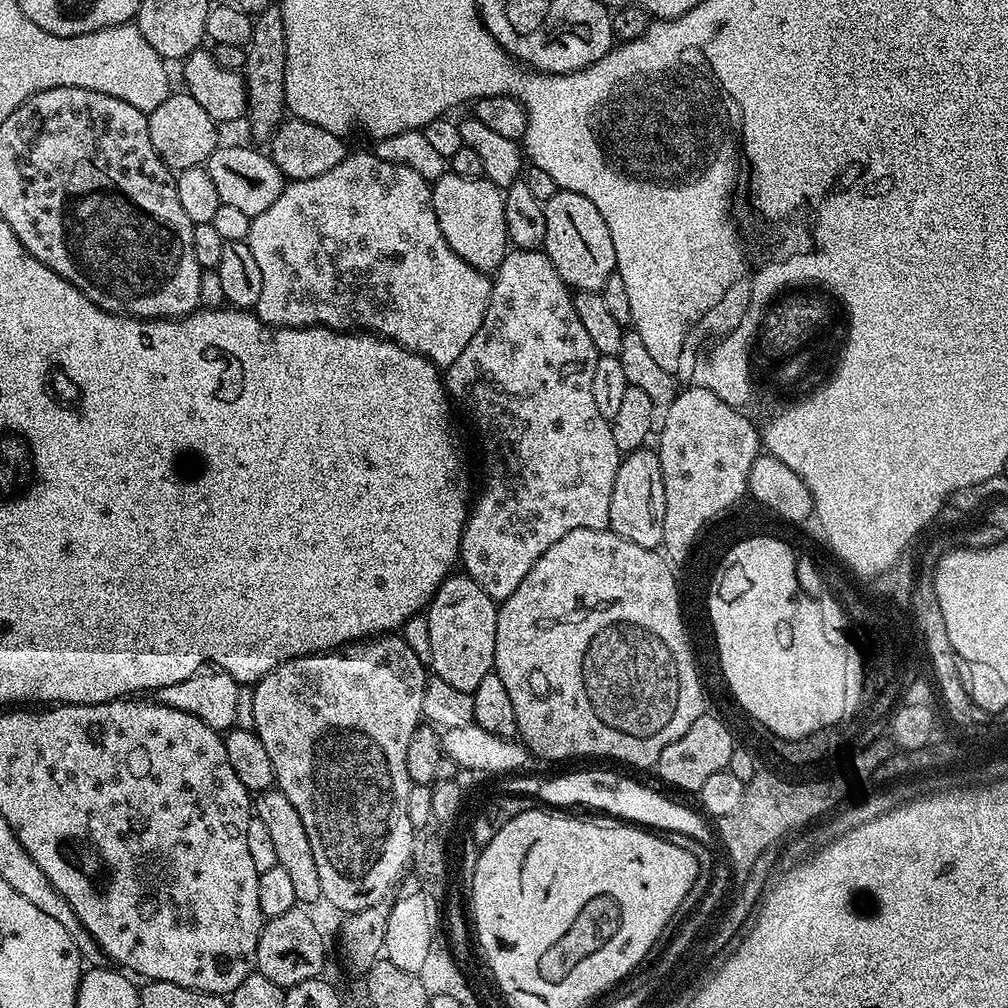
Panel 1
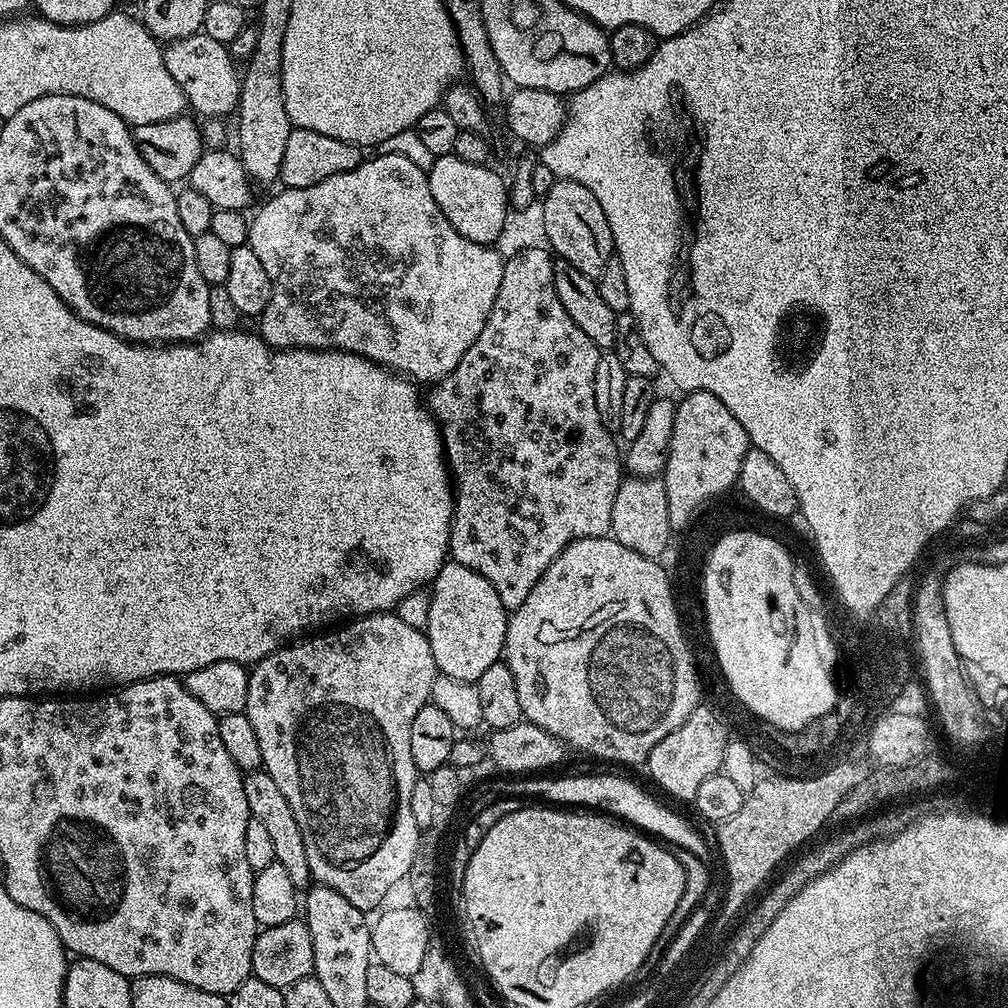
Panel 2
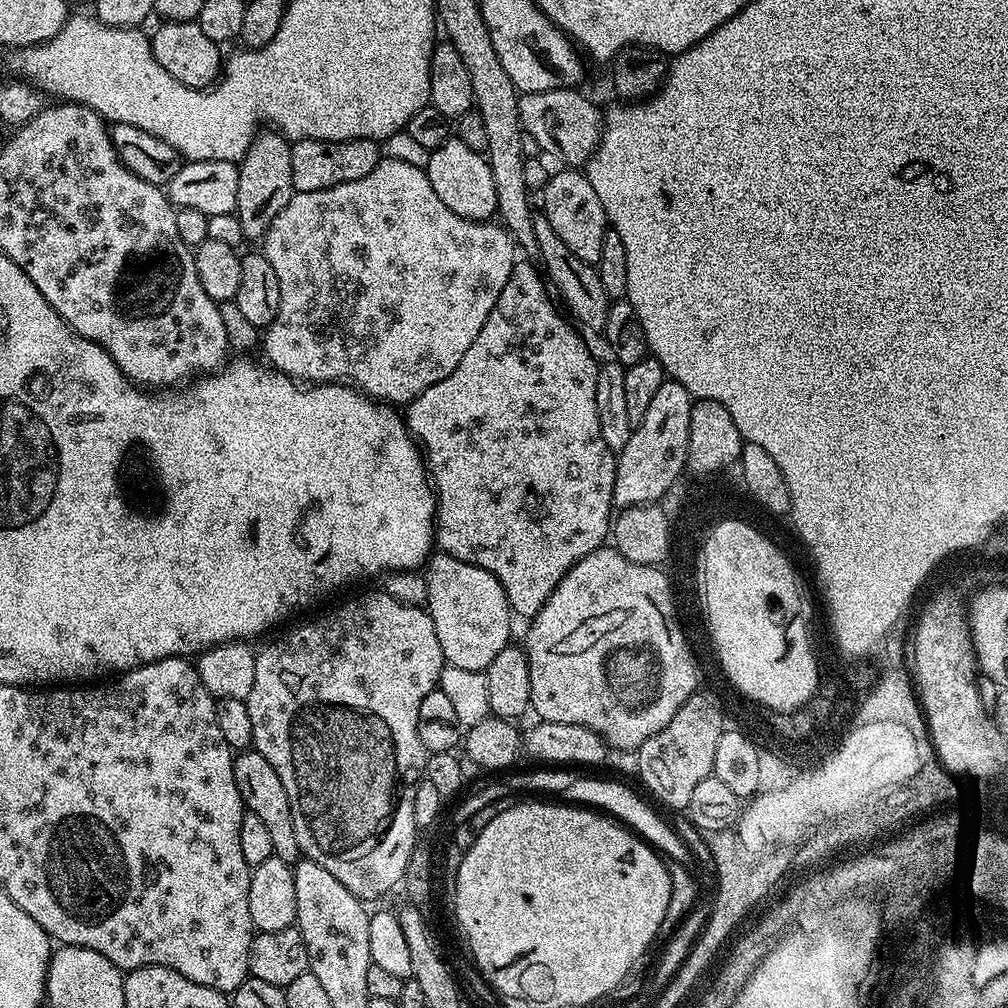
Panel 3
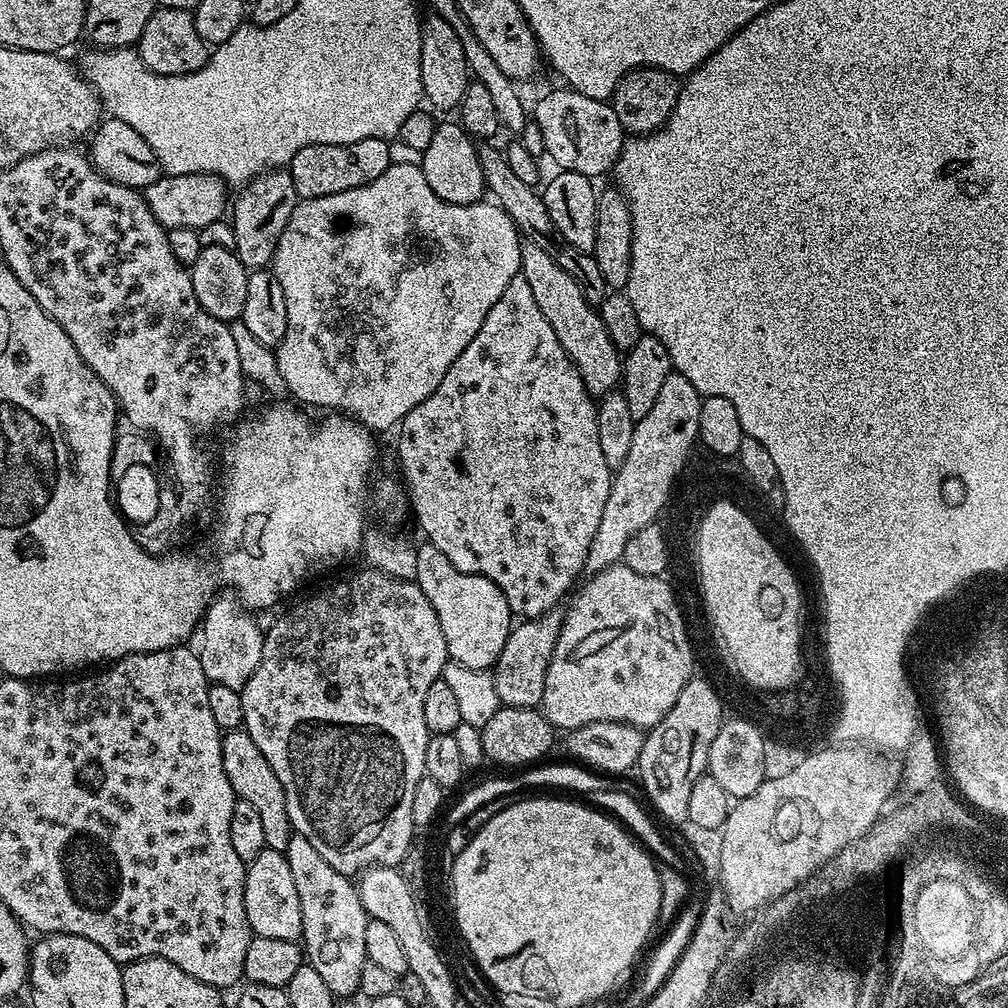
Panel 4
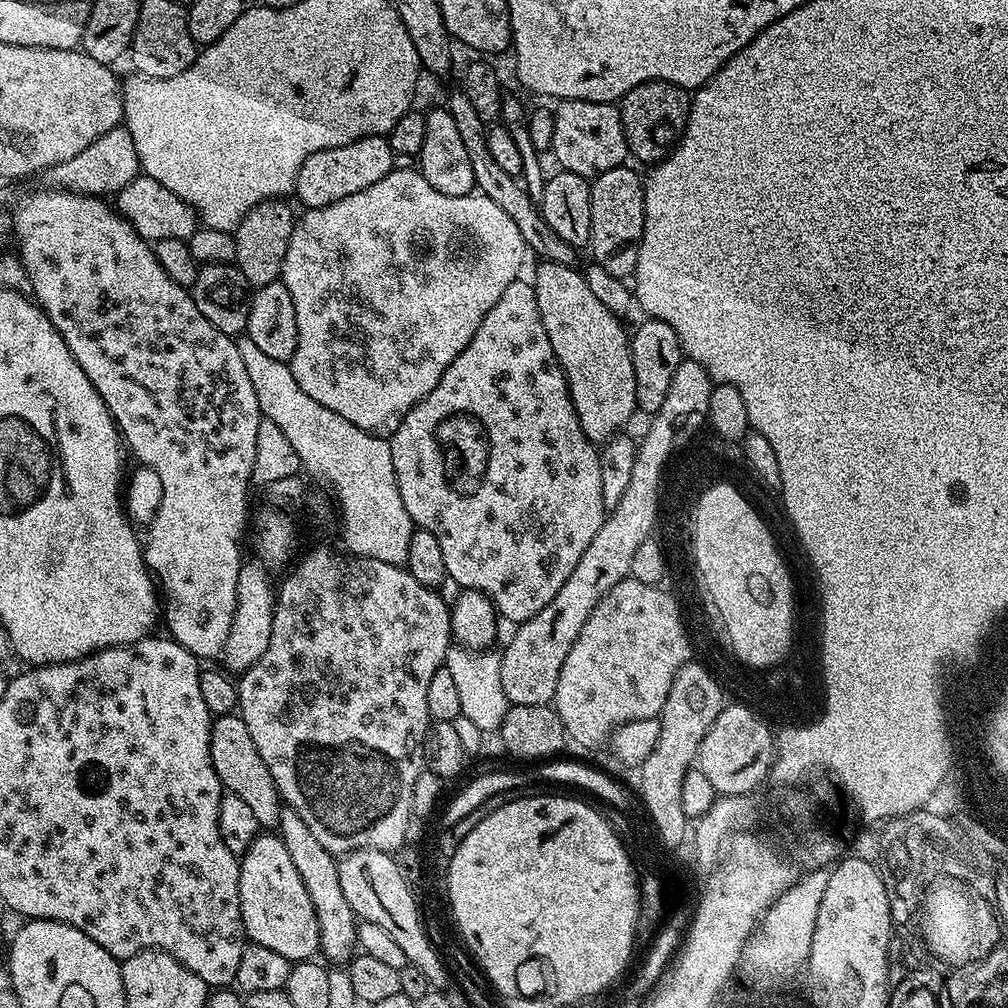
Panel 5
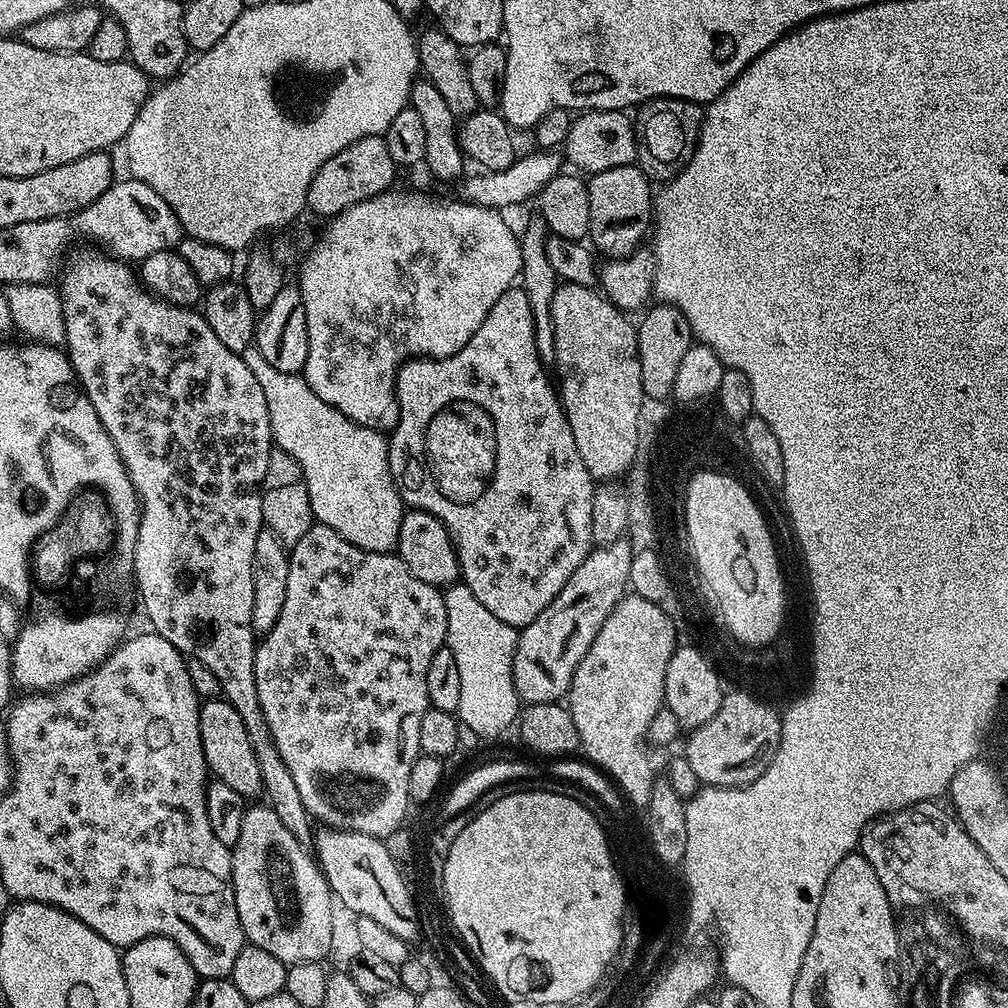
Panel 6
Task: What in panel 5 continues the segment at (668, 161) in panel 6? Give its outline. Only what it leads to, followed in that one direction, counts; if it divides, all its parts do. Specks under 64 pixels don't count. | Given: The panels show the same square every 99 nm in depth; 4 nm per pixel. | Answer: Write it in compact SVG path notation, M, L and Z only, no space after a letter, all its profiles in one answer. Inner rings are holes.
M647 80L634 86L634 90L630 90L618 101L622 130L626 134L629 153L633 157L637 156L644 166L651 166L663 160L680 139L691 105L689 89L679 88L665 80Z

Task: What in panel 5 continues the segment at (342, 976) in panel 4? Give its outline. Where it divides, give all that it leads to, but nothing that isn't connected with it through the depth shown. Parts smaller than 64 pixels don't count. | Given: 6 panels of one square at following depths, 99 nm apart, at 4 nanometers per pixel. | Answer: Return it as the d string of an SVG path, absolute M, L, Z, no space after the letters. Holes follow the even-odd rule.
M284 806L280 810L280 826L278 835L290 853L298 874L306 886L306 894L310 894L310 902L314 902L314 914L318 918L320 931L320 952L323 959L347 961L357 947L356 929L358 917L352 913L350 902L346 902L346 894L342 894L342 884L338 882L338 860L314 838L314 833L306 827L306 822L298 818L293 808Z

